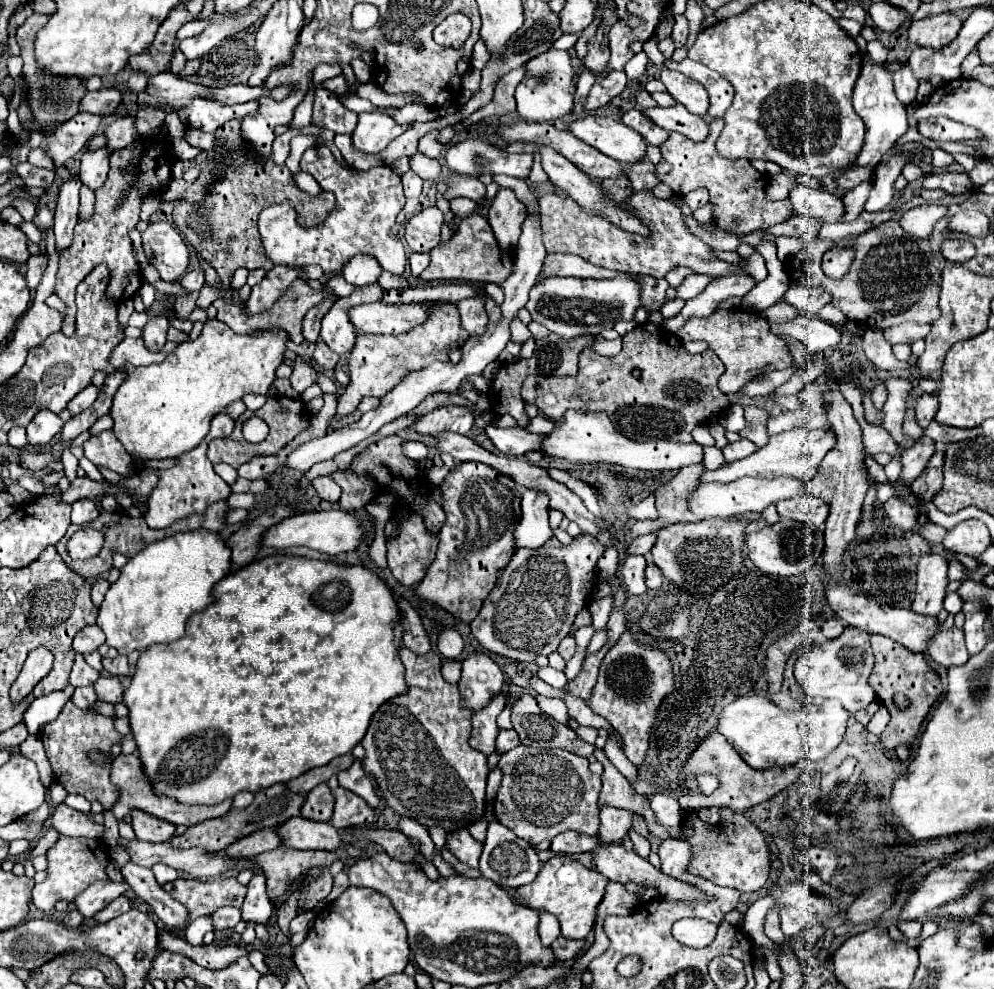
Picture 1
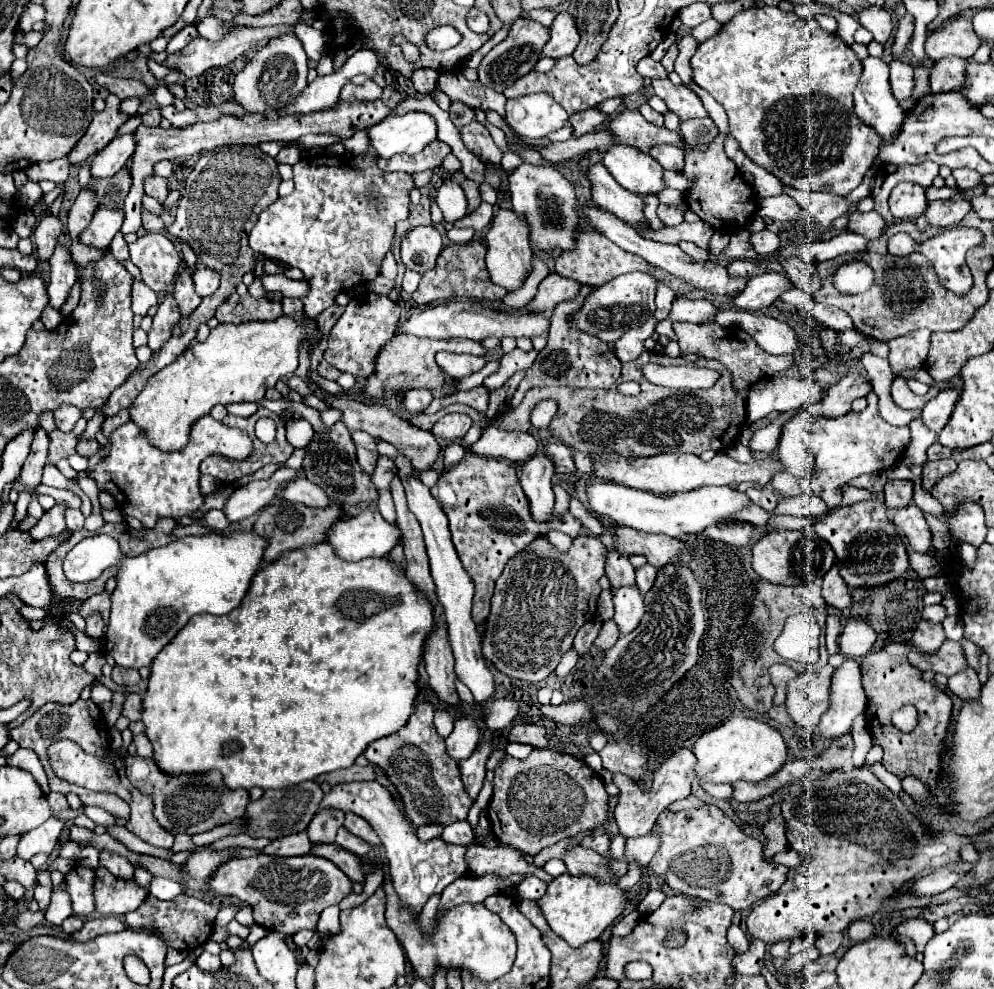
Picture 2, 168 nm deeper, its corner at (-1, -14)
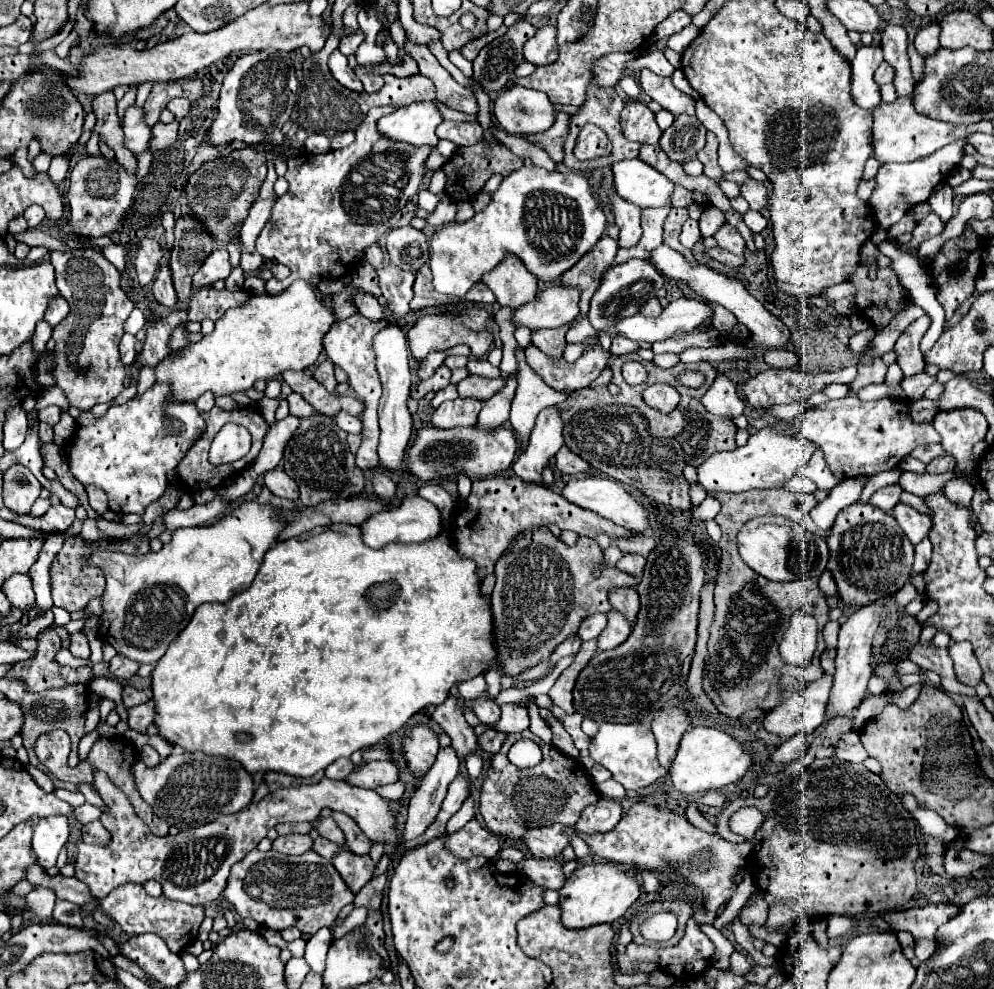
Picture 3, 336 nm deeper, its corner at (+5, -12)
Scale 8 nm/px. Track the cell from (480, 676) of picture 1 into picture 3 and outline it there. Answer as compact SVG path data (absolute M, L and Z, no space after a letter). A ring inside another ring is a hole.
M453 746L441 748L437 754L437 760L433 768L427 772L423 784L415 790L411 802L409 802L409 814L407 814L407 824L403 830L403 840L413 840L421 836L435 820L441 802L445 798L447 786L451 780L459 774L459 758Z

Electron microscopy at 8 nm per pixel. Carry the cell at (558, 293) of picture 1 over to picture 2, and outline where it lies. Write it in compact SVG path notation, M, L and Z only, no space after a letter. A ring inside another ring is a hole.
M629 272L623 276L615 276L613 280L591 292L591 296L587 296L583 308L579 310L579 316L575 316L571 324L575 324L575 328L583 328L585 332L599 336L601 340L615 342L627 330L639 328L653 316L657 284L659 280L647 272Z

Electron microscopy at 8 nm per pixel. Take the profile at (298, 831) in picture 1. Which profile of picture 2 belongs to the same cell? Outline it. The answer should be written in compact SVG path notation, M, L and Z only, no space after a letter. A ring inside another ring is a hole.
M315 844L313 846L313 850L311 850L311 854L319 854L319 856L323 856L323 858L327 858L327 860L331 860L337 868L341 868L353 882L359 882L359 884L363 884L365 882L365 864L363 864L363 860L359 858L359 856L355 856L355 854L351 854L351 852L347 852L347 850L343 850L343 848L339 848L337 844Z

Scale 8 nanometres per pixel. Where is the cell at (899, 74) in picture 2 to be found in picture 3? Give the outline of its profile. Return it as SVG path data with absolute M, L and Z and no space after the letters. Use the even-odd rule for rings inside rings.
M883 62L883 64L877 68L877 72L875 72L875 82L877 82L879 86L893 82L893 66L889 66L887 62Z

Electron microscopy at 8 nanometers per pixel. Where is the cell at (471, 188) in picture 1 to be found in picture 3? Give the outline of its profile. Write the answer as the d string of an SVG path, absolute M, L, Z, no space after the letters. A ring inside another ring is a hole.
M423 188L423 190L419 192L419 196L417 196L417 204L419 204L419 208L425 208L427 212L433 212L433 210L437 208L437 204L439 204L445 196L447 196L445 192L441 192L441 194L433 194L431 190Z

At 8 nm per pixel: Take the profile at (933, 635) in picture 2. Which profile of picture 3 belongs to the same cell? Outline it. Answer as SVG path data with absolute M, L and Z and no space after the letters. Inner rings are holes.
M917 642L911 650L909 650L909 660L919 664L923 670L933 670L935 674L941 676L941 686L945 692L951 692L951 694L967 694L967 696L977 696L973 688L961 684L957 678L955 678L955 672L953 672L953 662L947 654L947 650L941 650L939 646L933 646L933 642Z

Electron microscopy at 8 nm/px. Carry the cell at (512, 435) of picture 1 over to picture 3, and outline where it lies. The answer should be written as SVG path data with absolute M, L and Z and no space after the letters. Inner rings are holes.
M563 446L557 452L557 462L555 464L563 474L581 474L589 468L589 464L583 458L579 458L577 454L573 454L567 446Z

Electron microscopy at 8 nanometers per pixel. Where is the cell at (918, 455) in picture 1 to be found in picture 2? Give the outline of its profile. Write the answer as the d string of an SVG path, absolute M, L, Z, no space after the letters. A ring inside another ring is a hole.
M889 480L885 484L885 506L887 508L903 508L911 504L913 498L913 482L903 482L903 480Z

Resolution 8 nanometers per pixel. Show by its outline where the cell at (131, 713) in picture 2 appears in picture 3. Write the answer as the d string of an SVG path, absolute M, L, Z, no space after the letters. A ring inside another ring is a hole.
M145 702L145 704L139 704L139 706L133 706L133 708L127 708L127 714L129 714L129 726L137 732L145 732L145 728L149 724L153 724L153 702Z

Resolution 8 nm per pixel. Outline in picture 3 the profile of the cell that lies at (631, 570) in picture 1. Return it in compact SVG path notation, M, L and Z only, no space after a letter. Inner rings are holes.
M613 608L607 612L607 620L607 628L597 638L599 652L619 646L631 632L631 622L625 622L625 618L621 618L621 614L617 614Z

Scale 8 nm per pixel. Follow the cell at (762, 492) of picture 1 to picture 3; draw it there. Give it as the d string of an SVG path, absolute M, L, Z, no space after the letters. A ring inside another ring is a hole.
M587 476L587 478L573 478L565 484L563 492L561 492L569 502L581 506L581 508L587 508L587 510L593 510L597 514L601 514L603 518L607 520L613 520L615 524L619 526L625 526L629 530L635 530L635 532L645 532L647 528L651 528L651 514L649 510L639 502L635 500L629 492L625 492L623 484L621 482L615 482L615 480L609 480L609 478L603 478L603 476Z

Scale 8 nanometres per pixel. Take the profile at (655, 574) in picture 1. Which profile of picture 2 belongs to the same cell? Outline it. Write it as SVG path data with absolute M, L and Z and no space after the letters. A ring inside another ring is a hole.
M645 564L645 566L637 568L635 572L637 572L637 588L639 588L641 594L645 594L645 592L651 588L651 584L655 582L657 568L653 568L651 564Z

